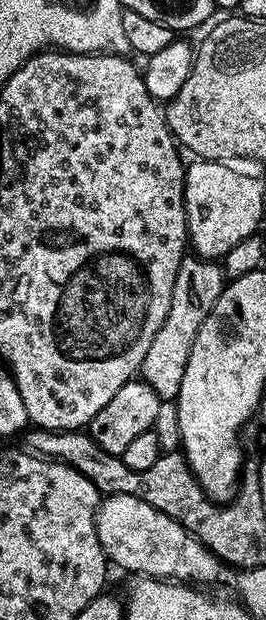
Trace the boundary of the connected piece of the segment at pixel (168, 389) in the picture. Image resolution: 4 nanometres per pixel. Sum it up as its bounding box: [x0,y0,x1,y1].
[140,253,224,401]

